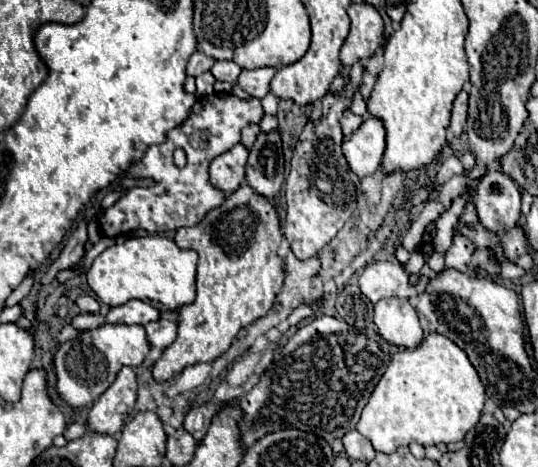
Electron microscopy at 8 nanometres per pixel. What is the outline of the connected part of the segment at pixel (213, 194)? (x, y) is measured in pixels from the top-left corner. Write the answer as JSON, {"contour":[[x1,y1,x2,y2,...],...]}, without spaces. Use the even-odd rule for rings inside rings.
{"contour":[[211,93,199,97,185,123,171,129,161,145,153,145,145,151,143,159,129,169,131,177,151,177,153,187,131,187,113,207,99,215,99,227,105,237,119,237,137,229,145,229,149,235,163,235,165,231,177,231,179,227,197,225,207,211,223,205,225,193,211,185,209,165,215,157,229,151,241,141,241,129,249,123,259,123,263,117,261,101,243,101,233,93],[181,147,187,153,187,165,177,167,173,163,173,151]]}

